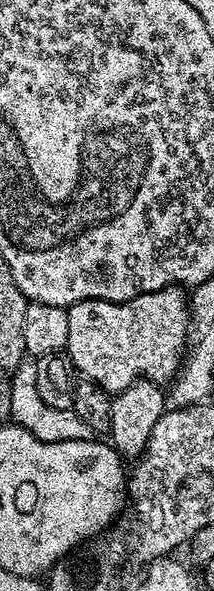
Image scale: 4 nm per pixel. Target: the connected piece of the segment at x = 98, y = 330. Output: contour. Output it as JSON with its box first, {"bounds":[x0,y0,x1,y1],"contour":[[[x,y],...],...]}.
{"bounds":[65,286,190,396],"contour":[[[166,286],[127,302],[84,300],[68,309],[65,352],[83,379],[96,383],[111,396],[143,380],[166,384],[182,369],[190,322],[187,291],[177,286]]]}

